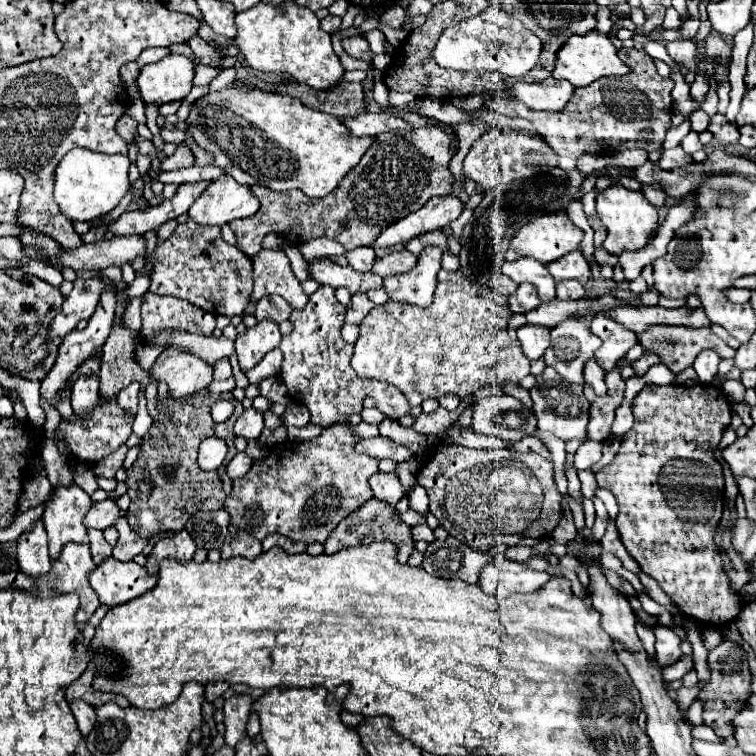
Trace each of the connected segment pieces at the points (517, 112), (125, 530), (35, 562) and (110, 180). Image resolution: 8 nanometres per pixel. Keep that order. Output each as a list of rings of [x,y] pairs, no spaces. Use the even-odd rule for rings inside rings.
[[[638,50],[618,51],[622,61],[628,61],[632,72],[628,76],[618,78],[602,78],[586,88],[576,88],[570,102],[560,112],[538,112],[526,108],[522,102],[506,102],[502,98],[492,98],[486,102],[488,110],[502,112],[508,116],[520,116],[532,122],[534,130],[554,148],[558,156],[584,156],[584,154],[606,154],[624,150],[630,140],[624,140],[622,134],[626,132],[642,132],[644,128],[658,134],[658,140],[664,138],[666,130],[670,128],[668,116],[672,114],[672,88],[674,82],[670,78],[662,78],[656,72],[652,58],[646,52]]]
[[[122,516],[122,520],[118,520],[116,530],[120,534],[118,544],[114,546],[114,554],[112,554],[116,560],[126,562],[142,552],[142,548],[146,546],[146,540],[142,540],[138,534],[134,534],[134,530],[126,522],[126,516]]]
[[[42,520],[36,522],[34,530],[22,534],[18,538],[18,566],[20,572],[28,576],[44,576],[50,570],[50,556],[46,548],[46,530],[42,528]]]
[[[84,148],[70,150],[56,168],[54,200],[60,206],[60,212],[74,222],[92,222],[94,218],[100,218],[114,210],[130,190],[128,166],[128,156],[100,154]]]

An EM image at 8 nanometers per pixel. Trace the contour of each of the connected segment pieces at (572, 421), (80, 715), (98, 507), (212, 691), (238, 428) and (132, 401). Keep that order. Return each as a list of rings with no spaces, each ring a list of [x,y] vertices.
[[[546,368],[540,376],[536,376],[536,386],[530,390],[530,396],[534,400],[534,414],[538,418],[538,428],[540,430],[550,430],[562,440],[586,440],[586,424],[588,424],[588,408],[590,402],[582,394],[580,384],[572,384],[568,380],[562,380],[554,368]]]
[[[74,700],[70,702],[70,710],[76,718],[78,730],[82,732],[82,736],[86,736],[86,732],[90,732],[90,728],[94,728],[94,708],[90,704],[86,704],[84,700]]]
[[[104,500],[104,502],[92,504],[92,508],[86,516],[86,526],[96,528],[96,530],[106,530],[106,528],[116,524],[120,514],[122,512],[120,512],[120,508],[116,506],[114,500]]]
[[[212,682],[212,684],[206,684],[206,686],[204,686],[204,698],[206,698],[208,702],[214,702],[214,700],[220,698],[228,688],[230,688],[230,684],[226,684],[226,682]]]
[[[254,408],[244,410],[244,412],[238,416],[236,424],[234,424],[236,436],[242,436],[242,438],[246,438],[246,440],[256,440],[256,438],[260,436],[262,428],[264,428],[264,416],[262,416],[262,412],[258,412],[258,410],[254,410]]]
[[[132,382],[132,384],[126,386],[124,390],[120,390],[120,392],[116,394],[116,400],[118,400],[120,408],[124,408],[126,412],[136,412],[138,392],[140,392],[140,384],[138,384],[138,382]]]

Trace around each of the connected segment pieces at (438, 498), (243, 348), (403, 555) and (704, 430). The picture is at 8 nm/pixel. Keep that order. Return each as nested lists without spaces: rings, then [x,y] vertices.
[[[456,444],[438,450],[416,476],[418,484],[426,488],[430,496],[430,508],[434,508],[434,504],[442,504],[442,492],[446,492],[446,480],[450,480],[454,472],[462,472],[462,468],[474,468],[474,464],[486,464],[486,460],[490,460],[488,450],[478,452]]]
[[[262,320],[254,328],[248,328],[244,334],[238,334],[234,344],[238,364],[244,372],[248,372],[264,358],[266,352],[278,348],[280,330],[272,320]]]
[[[368,500],[364,504],[364,508],[358,508],[358,512],[352,512],[346,520],[342,520],[342,524],[338,524],[338,528],[328,536],[326,544],[324,544],[324,552],[326,554],[336,554],[342,548],[348,546],[358,546],[358,544],[372,544],[372,542],[382,542],[388,540],[396,546],[398,550],[398,562],[406,564],[410,552],[414,550],[414,540],[410,534],[410,526],[402,524],[396,518],[396,510],[390,508],[388,504],[382,504],[378,500]]]
[[[674,384],[646,386],[646,388],[656,388],[658,392],[650,396],[648,392],[644,394],[642,390],[634,398],[634,416],[636,416],[634,428],[624,436],[622,448],[616,454],[616,458],[600,472],[596,472],[598,486],[610,490],[618,500],[620,514],[616,518],[616,528],[620,532],[626,550],[630,552],[630,556],[634,556],[634,560],[648,576],[658,580],[660,588],[670,596],[670,600],[680,608],[680,612],[686,618],[700,620],[702,624],[726,626],[740,614],[742,598],[736,590],[730,588],[730,578],[726,576],[722,566],[722,550],[714,544],[714,528],[710,528],[710,524],[686,524],[686,520],[682,520],[682,516],[678,516],[678,512],[674,512],[670,504],[666,504],[666,492],[662,492],[658,476],[662,476],[662,468],[666,468],[670,460],[706,460],[706,464],[714,464],[714,450],[720,444],[722,432],[730,424],[728,398],[724,398],[718,386],[712,384],[698,384],[692,388]]]

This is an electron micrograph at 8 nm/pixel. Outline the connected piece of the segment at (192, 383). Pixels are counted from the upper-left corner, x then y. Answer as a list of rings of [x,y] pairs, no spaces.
[[[168,346],[150,368],[150,374],[156,378],[156,382],[168,384],[174,398],[190,396],[208,388],[212,382],[212,372],[212,364],[176,346]]]

